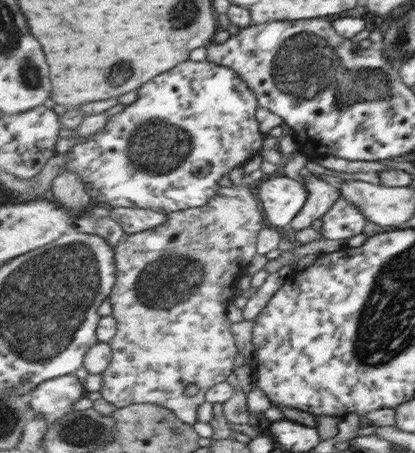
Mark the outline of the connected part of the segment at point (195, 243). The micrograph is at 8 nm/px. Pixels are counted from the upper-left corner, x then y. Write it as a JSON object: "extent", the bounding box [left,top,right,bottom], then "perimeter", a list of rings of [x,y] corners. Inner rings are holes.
{"extent":[100,155,267,424],"perimeter":[[[255,155],[251,161],[247,162],[243,167],[244,185],[232,184],[230,187],[221,188],[215,197],[209,200],[207,205],[203,207],[193,207],[183,211],[173,211],[168,213],[168,218],[163,226],[159,226],[144,232],[125,234],[123,233],[118,243],[113,246],[113,253],[115,253],[115,285],[113,291],[109,293],[109,303],[112,304],[112,314],[117,319],[117,333],[110,341],[110,346],[113,349],[113,361],[109,365],[109,369],[102,375],[102,388],[100,394],[103,400],[112,404],[115,408],[124,408],[133,404],[153,403],[155,405],[162,405],[170,409],[175,416],[182,422],[187,424],[194,424],[199,422],[197,419],[197,411],[199,407],[206,401],[208,392],[219,383],[227,381],[227,377],[235,370],[235,359],[237,359],[237,343],[233,332],[231,332],[231,322],[227,318],[227,307],[229,303],[236,302],[233,299],[236,292],[236,285],[238,279],[243,276],[242,273],[249,263],[255,259],[258,253],[258,242],[260,231],[266,227],[267,217],[263,217],[261,209],[259,209],[259,199],[253,195],[251,189],[247,189],[247,181],[249,173],[259,171],[261,163],[263,163],[261,155]],[[189,385],[195,385],[199,391],[189,397],[185,391]]]}

